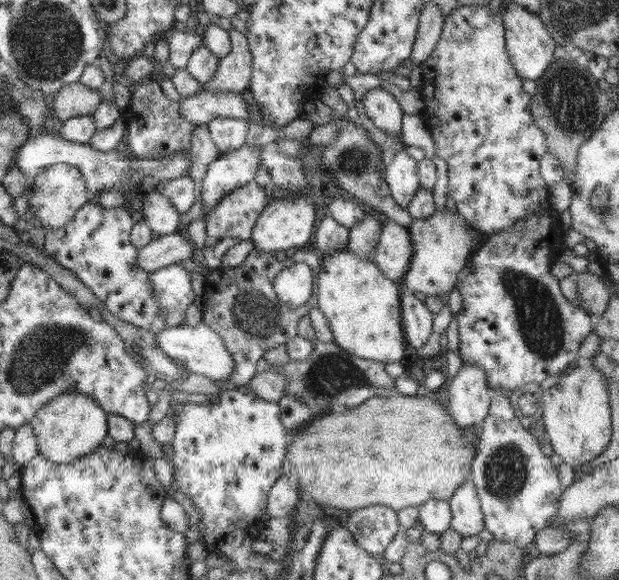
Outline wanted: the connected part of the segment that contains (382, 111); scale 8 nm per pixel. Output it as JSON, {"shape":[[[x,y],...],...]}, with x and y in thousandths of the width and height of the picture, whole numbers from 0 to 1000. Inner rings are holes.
{"shape":[[[616,152],[598,153],[585,172],[593,202],[609,221],[637,233],[645,243],[651,190],[633,160]]]}

